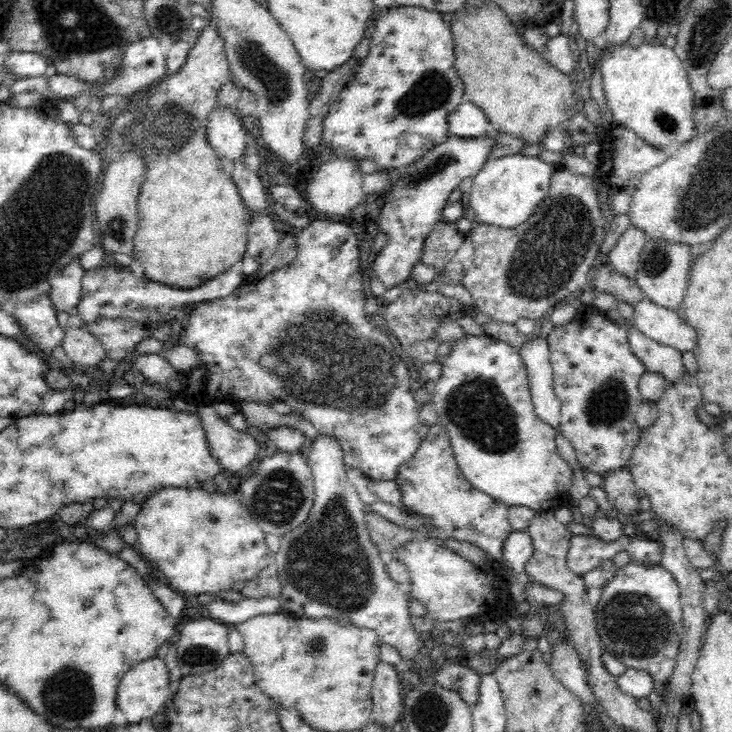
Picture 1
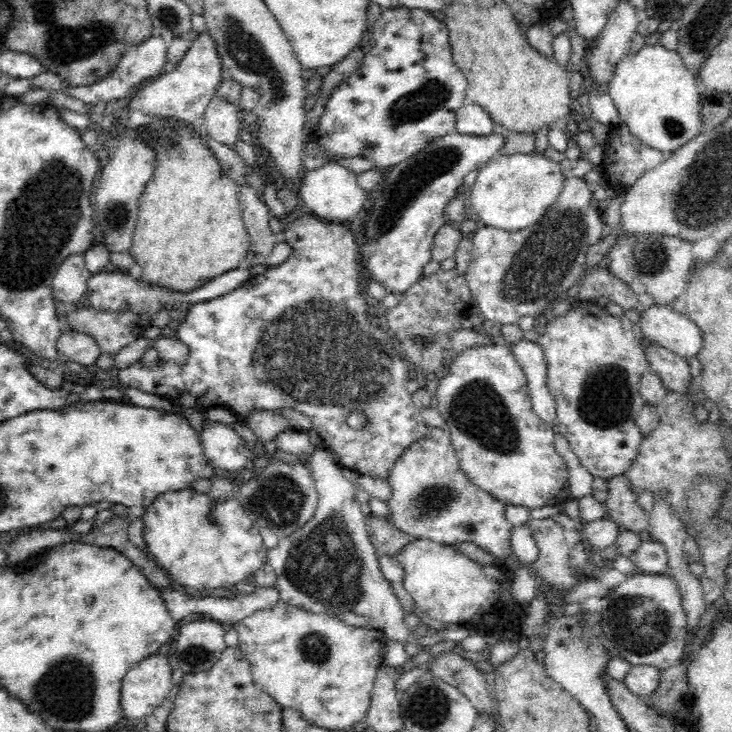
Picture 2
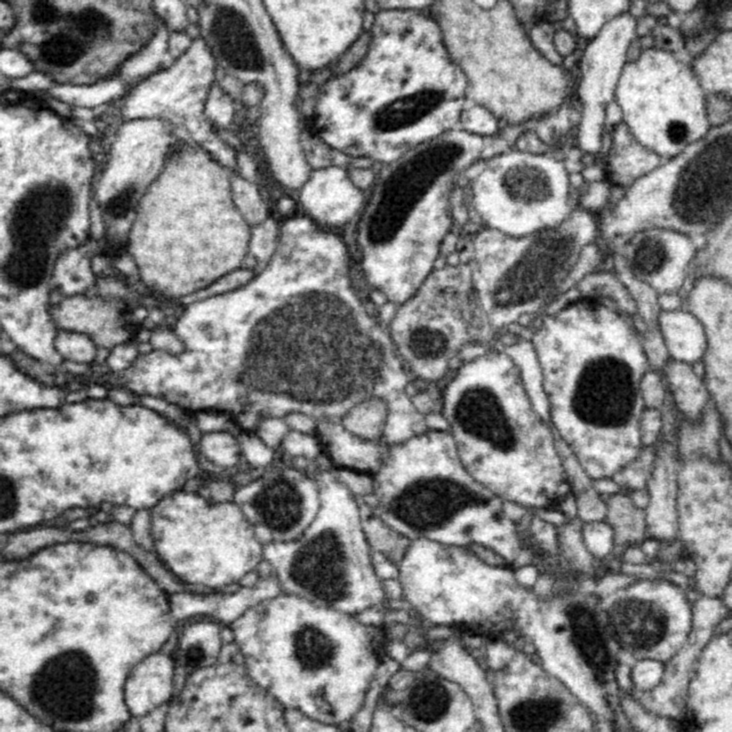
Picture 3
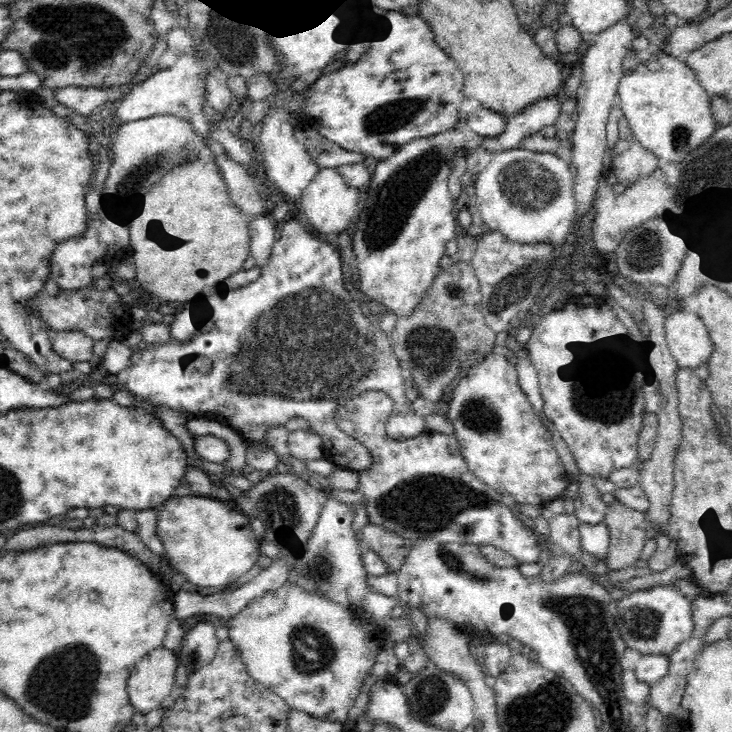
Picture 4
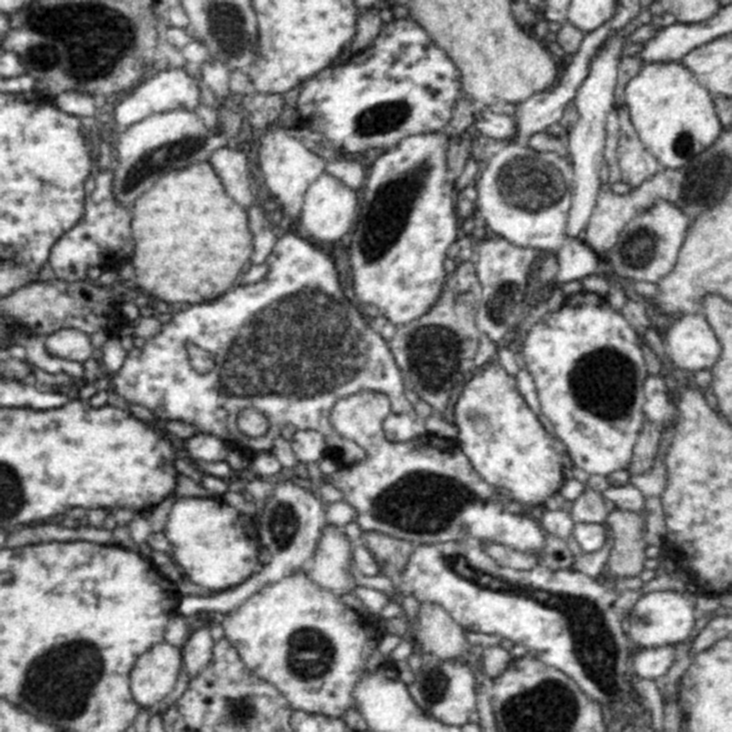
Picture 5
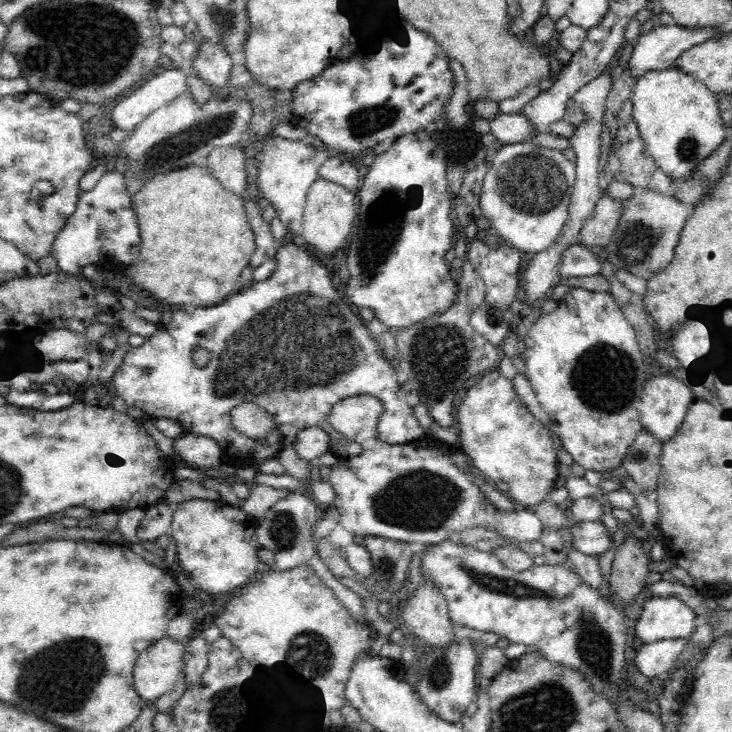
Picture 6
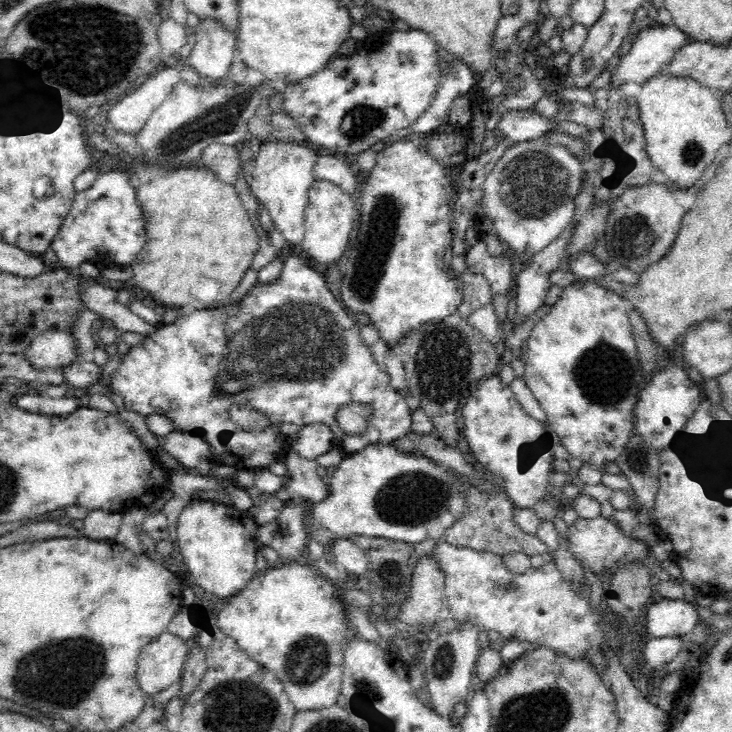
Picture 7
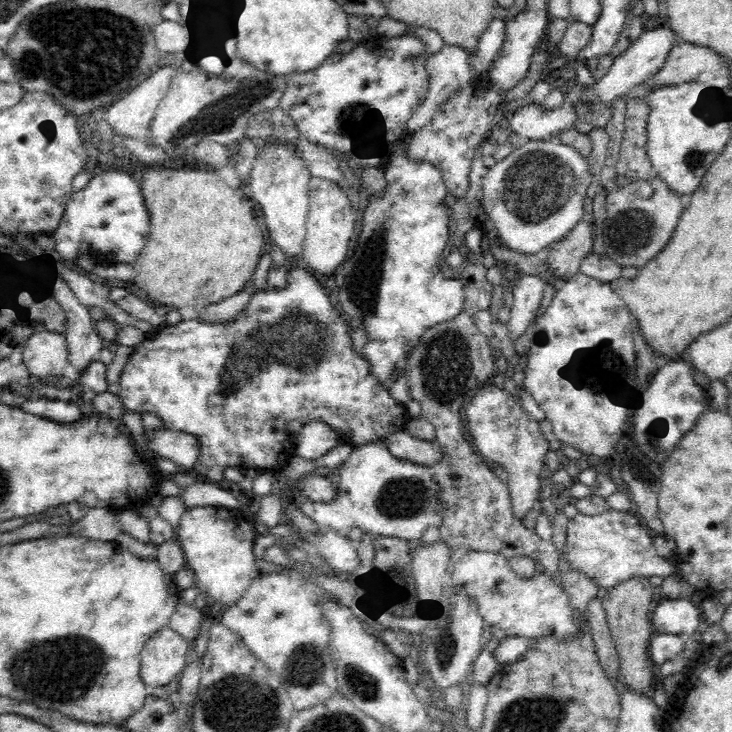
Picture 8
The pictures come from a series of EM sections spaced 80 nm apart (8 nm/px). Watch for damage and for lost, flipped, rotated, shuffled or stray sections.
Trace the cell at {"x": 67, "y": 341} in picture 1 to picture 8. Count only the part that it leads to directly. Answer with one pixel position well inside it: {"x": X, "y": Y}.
{"x": 46, "y": 356}

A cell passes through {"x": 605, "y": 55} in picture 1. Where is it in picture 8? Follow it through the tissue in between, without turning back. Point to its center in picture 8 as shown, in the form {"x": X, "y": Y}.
{"x": 687, "y": 124}

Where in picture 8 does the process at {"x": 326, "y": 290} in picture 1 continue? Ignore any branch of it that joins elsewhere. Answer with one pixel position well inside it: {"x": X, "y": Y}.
{"x": 289, "y": 357}

